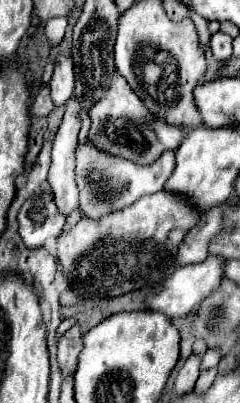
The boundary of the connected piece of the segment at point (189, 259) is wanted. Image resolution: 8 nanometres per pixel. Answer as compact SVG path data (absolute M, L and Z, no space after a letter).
M224 206L210 208L204 212L200 222L184 236L180 248L178 248L178 264L196 264L206 260L208 256L208 242L220 232L222 228L222 210Z

